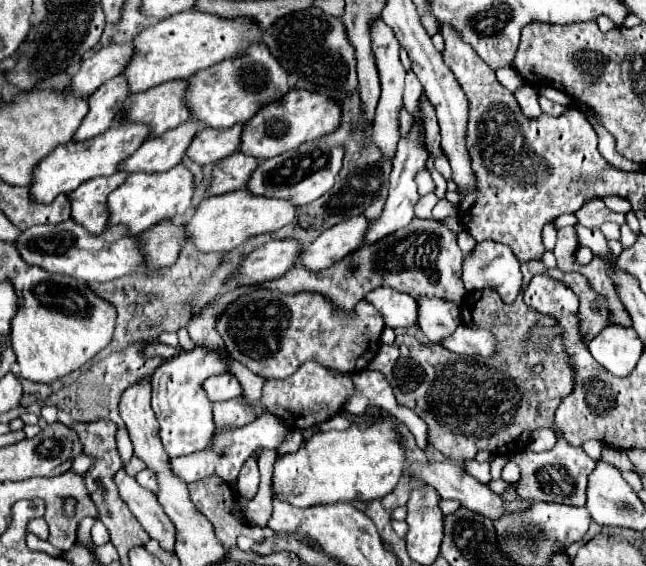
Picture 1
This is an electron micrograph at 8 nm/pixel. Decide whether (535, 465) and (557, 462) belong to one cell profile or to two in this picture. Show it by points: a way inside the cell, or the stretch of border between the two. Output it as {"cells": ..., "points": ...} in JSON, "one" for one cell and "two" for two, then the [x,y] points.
{"cells":"one","points":[[541,460]]}

